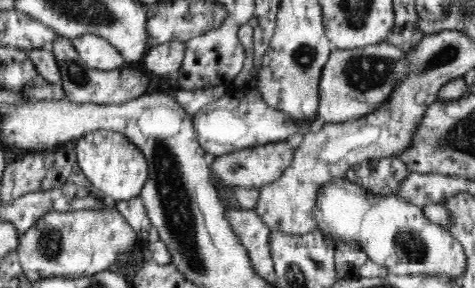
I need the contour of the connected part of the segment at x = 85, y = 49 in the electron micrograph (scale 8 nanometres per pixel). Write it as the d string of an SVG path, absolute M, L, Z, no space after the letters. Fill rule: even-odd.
M86 34L71 40L81 61L92 70L119 70L125 60L106 39L93 34Z

